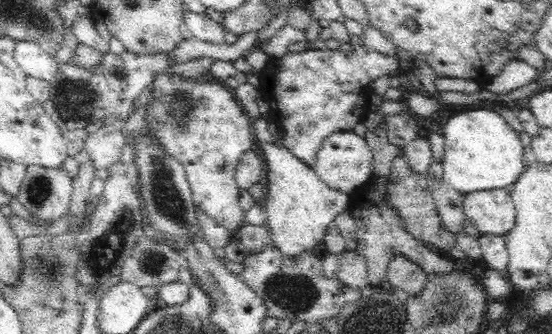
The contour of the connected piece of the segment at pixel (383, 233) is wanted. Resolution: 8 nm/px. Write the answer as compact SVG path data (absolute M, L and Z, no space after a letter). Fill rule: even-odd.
M383 123L379 127L378 133L368 133L364 139L371 147L374 161L374 176L370 182L363 185L357 193L354 194L352 204L354 209L352 210L352 216L356 222L357 231L356 236L358 245L356 252L365 258L366 266L368 269L368 282L370 287L374 290L378 290L386 286L387 270L389 270L389 263L395 257L403 257L407 261L413 262L426 277L441 278L441 276L449 276L451 273L463 273L464 276L469 276L476 284L482 286L481 273L483 272L483 266L476 260L464 260L461 264L454 261L443 259L437 253L430 251L421 244L418 240L415 240L411 234L405 232L401 219L397 217L397 213L387 209L385 203L383 203L383 194L385 194L385 184L388 181L389 166L391 166L391 160L399 154L403 155L404 152L401 148L390 145L387 141L385 134L385 127Z

